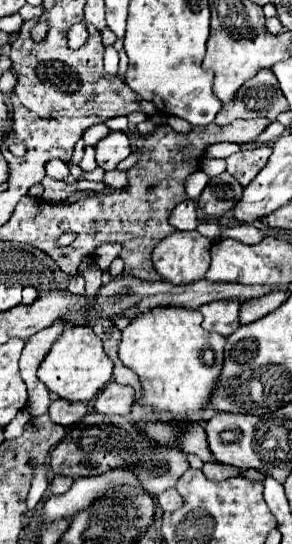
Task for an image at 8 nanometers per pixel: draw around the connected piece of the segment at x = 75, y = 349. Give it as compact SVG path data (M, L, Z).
M67 325L37 371L37 377L47 385L47 389L67 401L91 401L99 389L111 381L111 375L113 361L109 361L101 339L87 325Z

